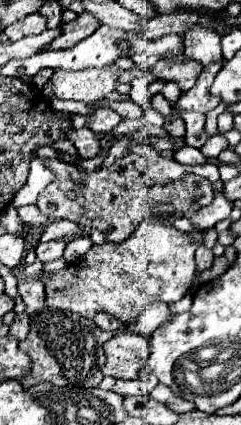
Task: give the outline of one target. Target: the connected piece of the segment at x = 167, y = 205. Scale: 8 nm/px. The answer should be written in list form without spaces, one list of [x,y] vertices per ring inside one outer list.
[[[128,155],[118,159],[110,169],[84,173],[82,169],[64,161],[46,159],[48,167],[56,173],[56,181],[52,181],[44,189],[36,205],[48,219],[76,221],[88,229],[102,231],[106,235],[106,241],[120,243],[128,239],[134,227],[144,219],[154,217],[170,225],[178,217],[190,217],[214,199],[212,183],[200,175],[186,173],[184,177],[174,181],[152,181],[136,169],[134,161],[136,157]]]

